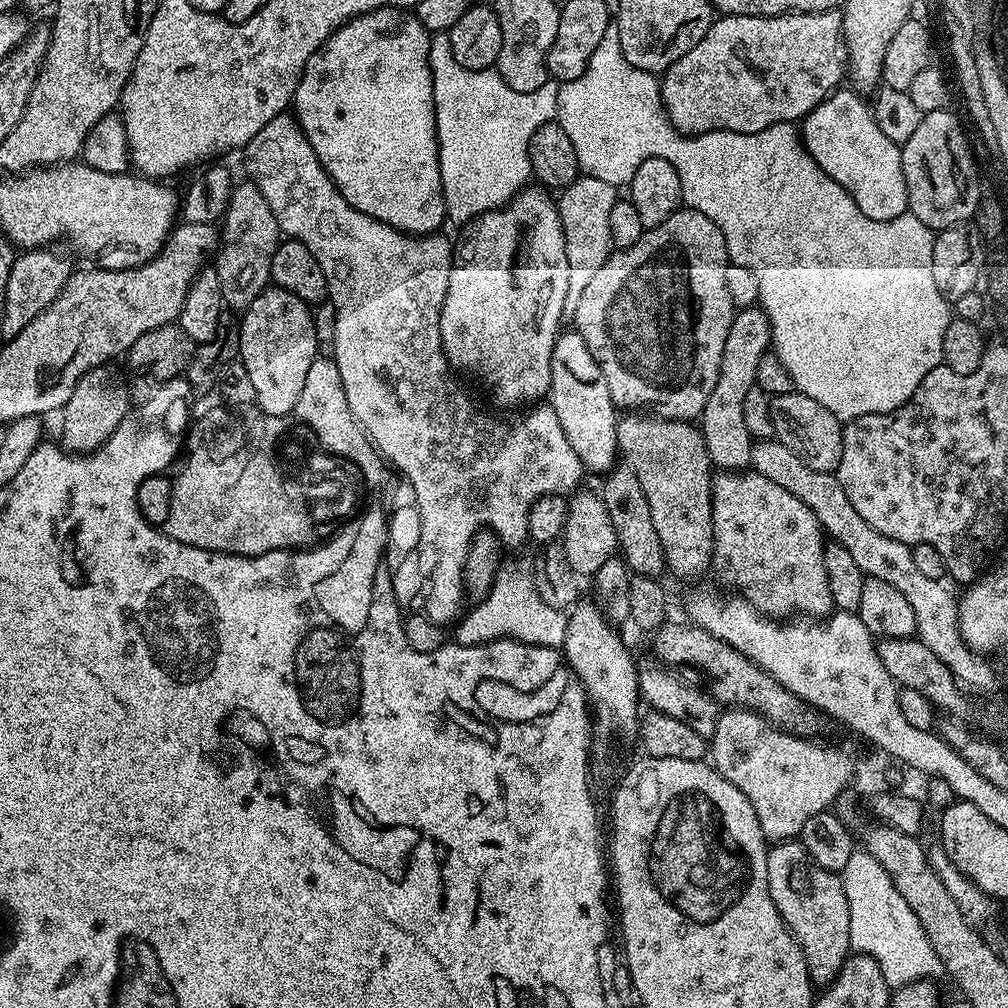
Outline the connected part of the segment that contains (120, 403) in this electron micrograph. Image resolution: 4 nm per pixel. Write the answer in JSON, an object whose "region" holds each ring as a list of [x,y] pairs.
{"region":[[[111,367],[91,368],[82,378],[78,378],[78,386],[74,386],[74,394],[70,394],[70,402],[62,409],[64,421],[60,424],[59,443],[65,452],[87,454],[96,452],[118,430],[118,426],[130,411],[130,392],[123,383],[116,384],[112,377]]]}

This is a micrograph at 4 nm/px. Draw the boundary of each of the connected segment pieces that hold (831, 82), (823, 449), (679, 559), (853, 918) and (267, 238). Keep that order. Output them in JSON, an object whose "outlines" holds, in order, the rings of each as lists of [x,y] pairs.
{"outlines":[[[[839,11],[804,13],[788,12],[780,16],[731,16],[721,15],[713,19],[710,30],[678,62],[674,62],[662,74],[660,80],[660,99],[664,102],[664,111],[668,113],[668,121],[685,136],[697,136],[703,132],[741,132],[750,134],[758,130],[766,130],[775,124],[792,124],[793,122],[803,121],[804,117],[809,116],[822,101],[832,95],[841,87],[840,79],[843,81],[846,76],[846,53],[842,33],[844,30],[844,21]]],[[[795,390],[772,397],[770,418],[774,418],[774,437],[786,450],[794,450],[810,470],[835,473],[842,458],[842,438],[844,424],[826,406],[806,398],[806,394]]],[[[624,414],[616,421],[616,447],[626,459],[627,467],[634,470],[638,482],[642,482],[642,490],[646,494],[646,502],[650,502],[650,518],[654,518],[654,530],[658,530],[658,542],[662,542],[664,551],[664,563],[669,573],[681,576],[684,580],[696,580],[705,571],[709,571],[712,563],[712,551],[714,550],[714,522],[712,521],[712,477],[714,465],[708,456],[704,445],[704,435],[700,433],[695,423],[686,420],[662,420],[659,416],[651,414]]],[[[867,850],[853,851],[850,862],[846,862],[842,873],[846,898],[850,906],[850,942],[857,953],[874,958],[886,978],[889,989],[895,990],[904,984],[914,983],[916,980],[936,978],[944,972],[944,964],[938,957],[926,930],[918,922],[918,914],[910,910],[906,898],[898,894],[892,885],[890,874],[876,861]]],[[[237,183],[230,194],[230,202],[224,211],[224,219],[219,221],[220,246],[214,257],[214,269],[221,283],[223,303],[233,308],[236,314],[245,308],[269,287],[272,278],[274,250],[280,245],[282,233],[274,218],[274,210],[266,206],[266,198],[256,184]]]]}

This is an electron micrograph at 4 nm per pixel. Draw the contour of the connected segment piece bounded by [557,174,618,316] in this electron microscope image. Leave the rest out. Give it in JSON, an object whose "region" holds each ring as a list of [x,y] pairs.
{"region":[[[580,175],[570,187],[563,189],[557,199],[560,221],[566,238],[566,254],[569,271],[566,299],[563,303],[567,315],[575,315],[579,299],[587,284],[595,277],[595,272],[603,266],[612,253],[612,235],[610,234],[610,212],[618,199],[617,187],[594,178]]]}

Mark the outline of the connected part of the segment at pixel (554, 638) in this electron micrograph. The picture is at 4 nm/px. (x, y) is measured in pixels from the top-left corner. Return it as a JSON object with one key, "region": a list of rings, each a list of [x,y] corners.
{"region":[[[518,568],[499,569],[494,583],[485,598],[481,599],[468,616],[457,623],[455,643],[460,645],[485,644],[500,639],[514,639],[523,644],[560,648],[564,645],[567,613],[561,608],[550,607],[538,594],[535,579],[528,571]]]}

